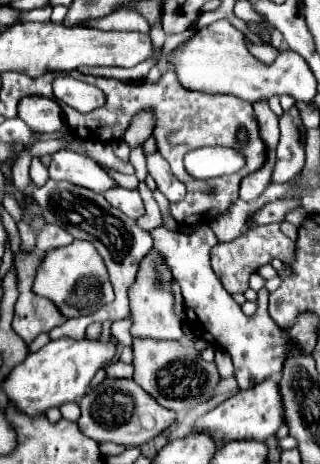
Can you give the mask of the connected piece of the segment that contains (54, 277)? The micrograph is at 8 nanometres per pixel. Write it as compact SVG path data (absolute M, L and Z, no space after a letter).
M75 240L67 248L63 246L43 256L33 282L33 292L37 296L51 300L65 318L89 316L99 306L113 302L113 286L107 278L103 260L99 258L95 246L91 246L91 242L79 242L79 240Z

